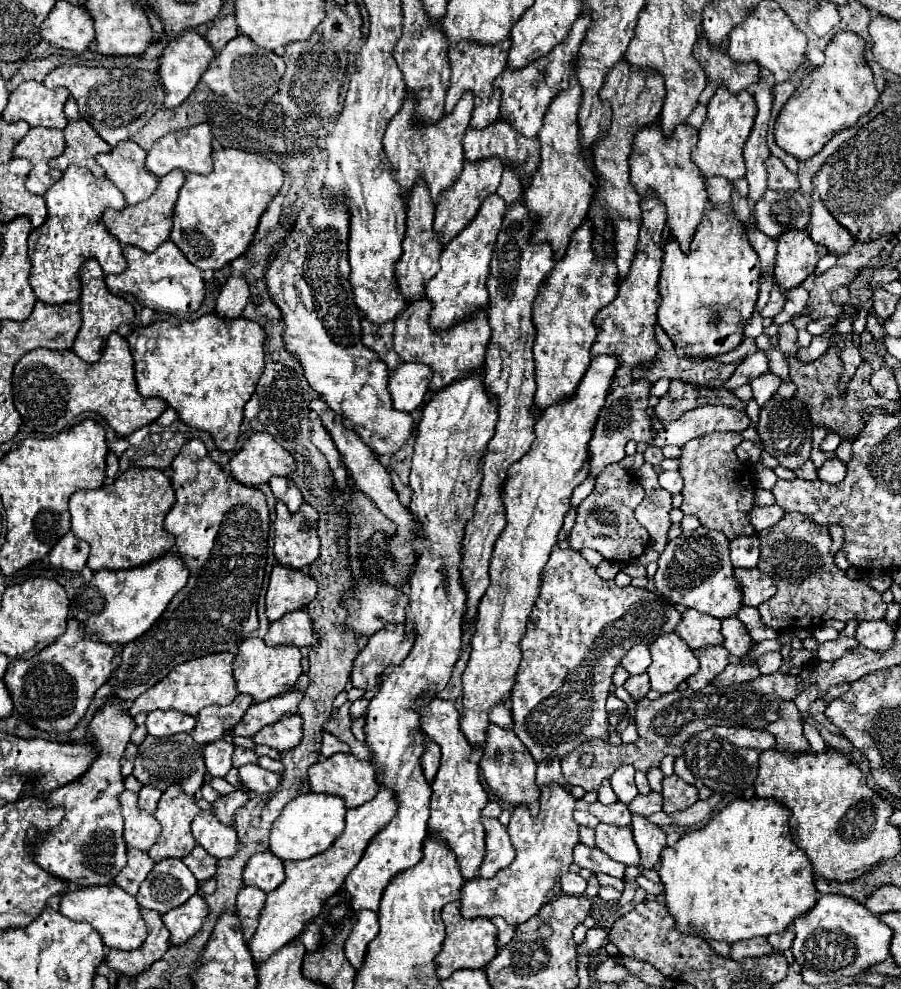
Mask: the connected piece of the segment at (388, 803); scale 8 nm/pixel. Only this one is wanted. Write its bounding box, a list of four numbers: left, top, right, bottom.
[249,782,397,962]

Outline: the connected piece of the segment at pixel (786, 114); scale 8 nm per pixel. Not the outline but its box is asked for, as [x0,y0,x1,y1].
[775,32,879,160]

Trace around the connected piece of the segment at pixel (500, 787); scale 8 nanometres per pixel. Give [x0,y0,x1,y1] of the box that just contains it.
[481,724,539,814]

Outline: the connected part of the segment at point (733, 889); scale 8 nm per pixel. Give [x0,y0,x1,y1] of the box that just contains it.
[661,798,817,944]

